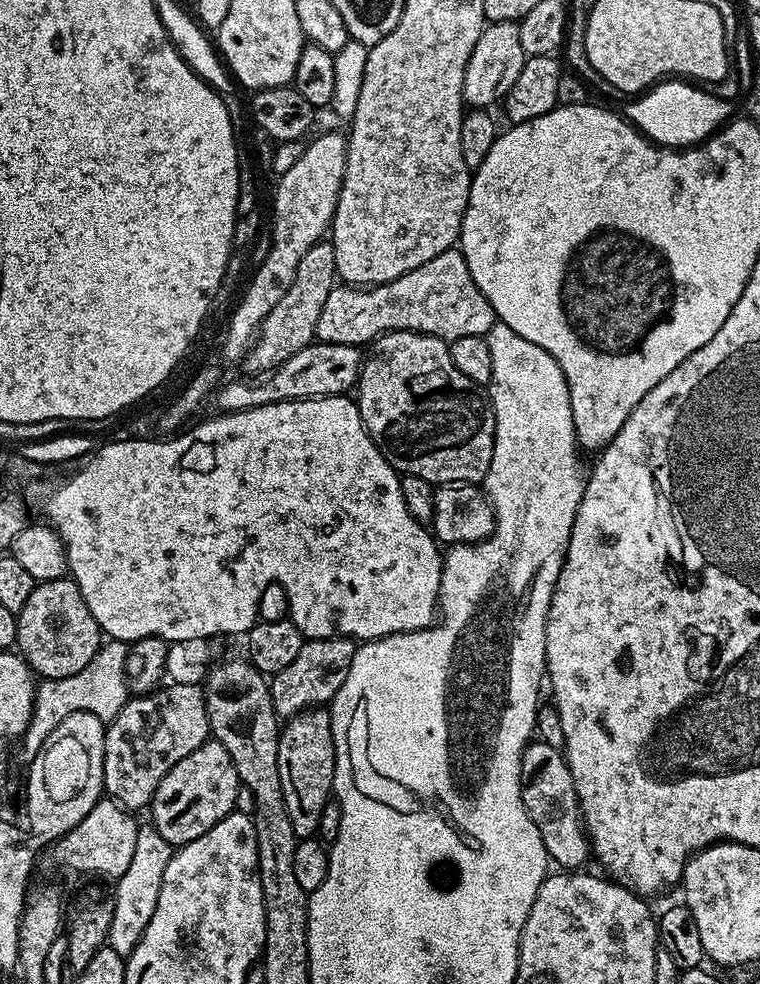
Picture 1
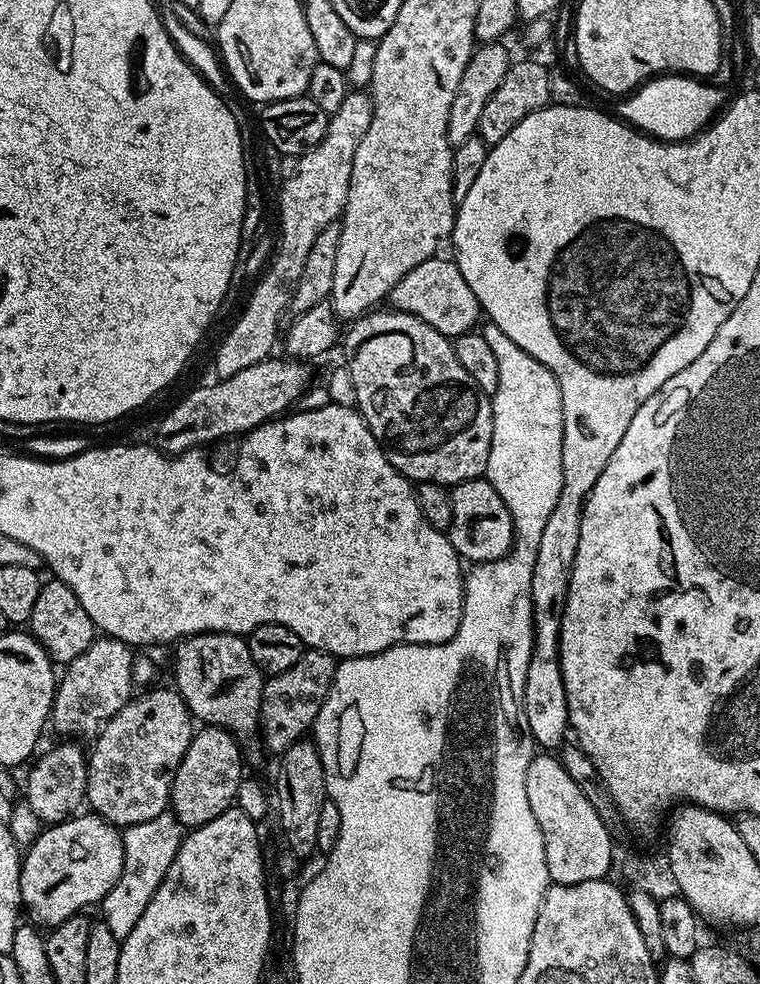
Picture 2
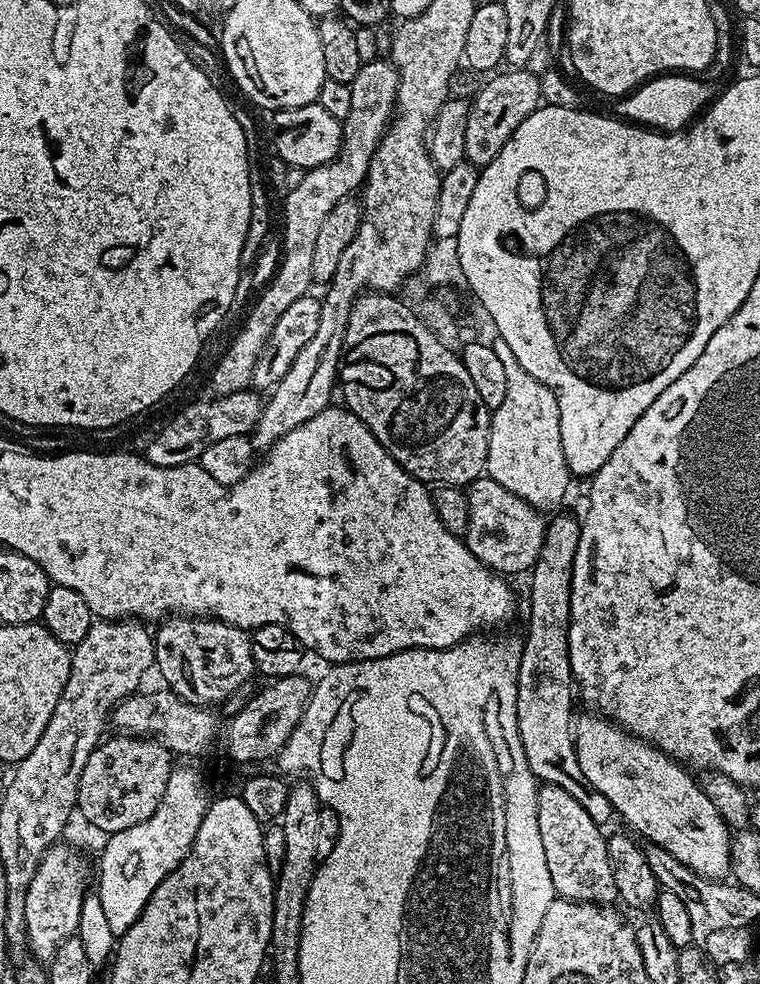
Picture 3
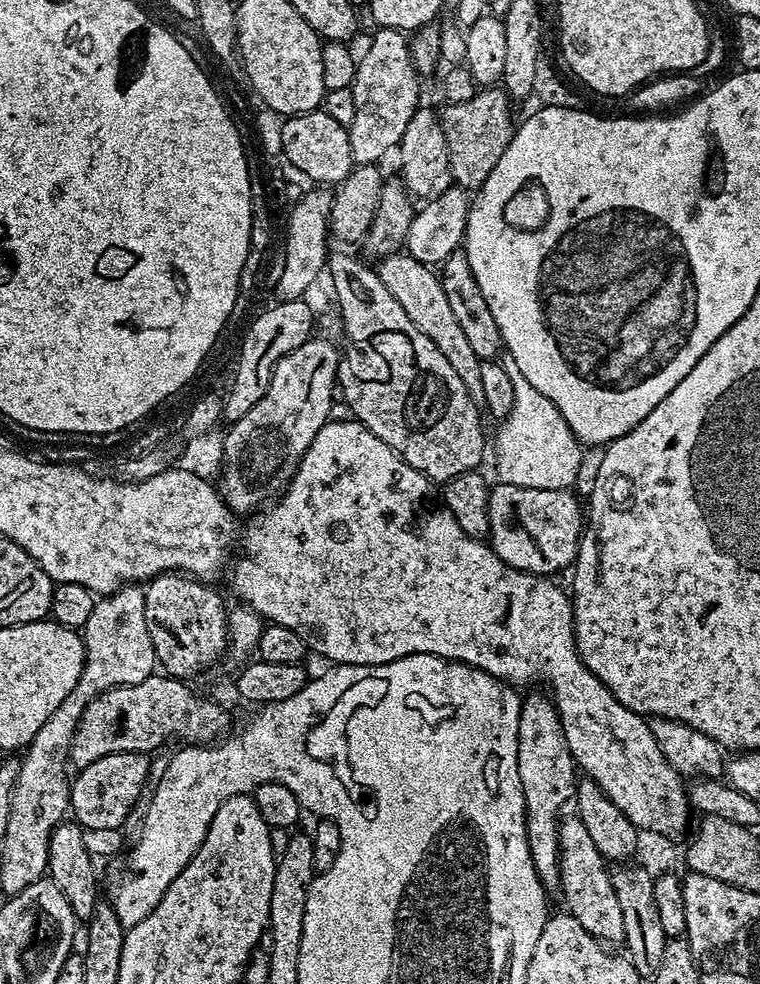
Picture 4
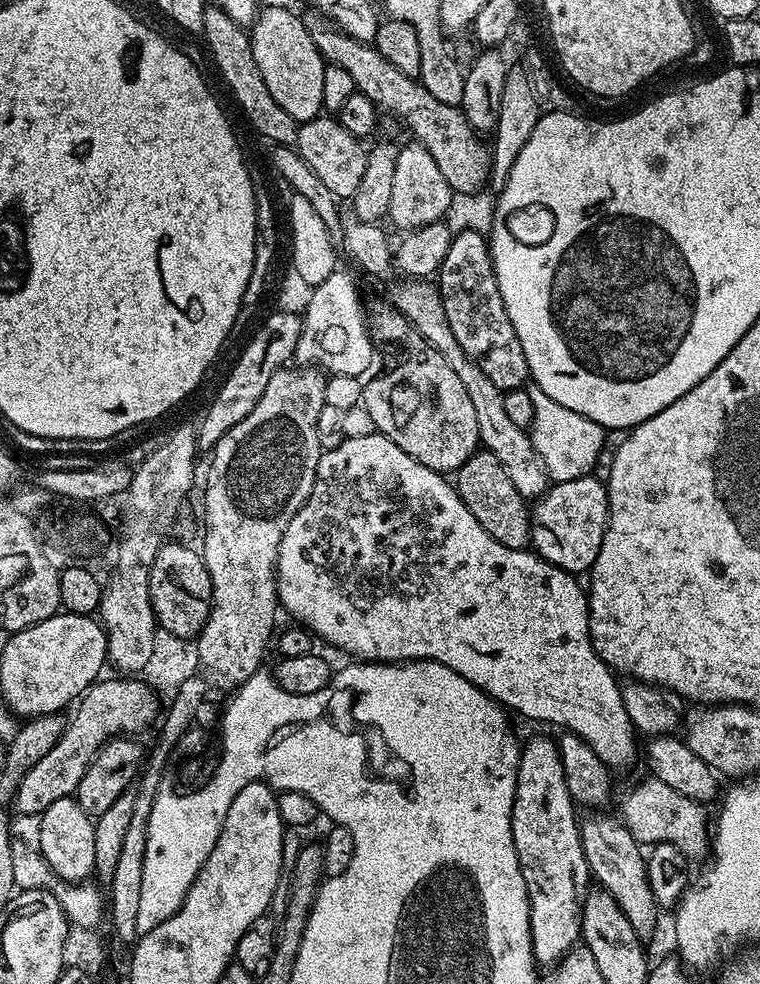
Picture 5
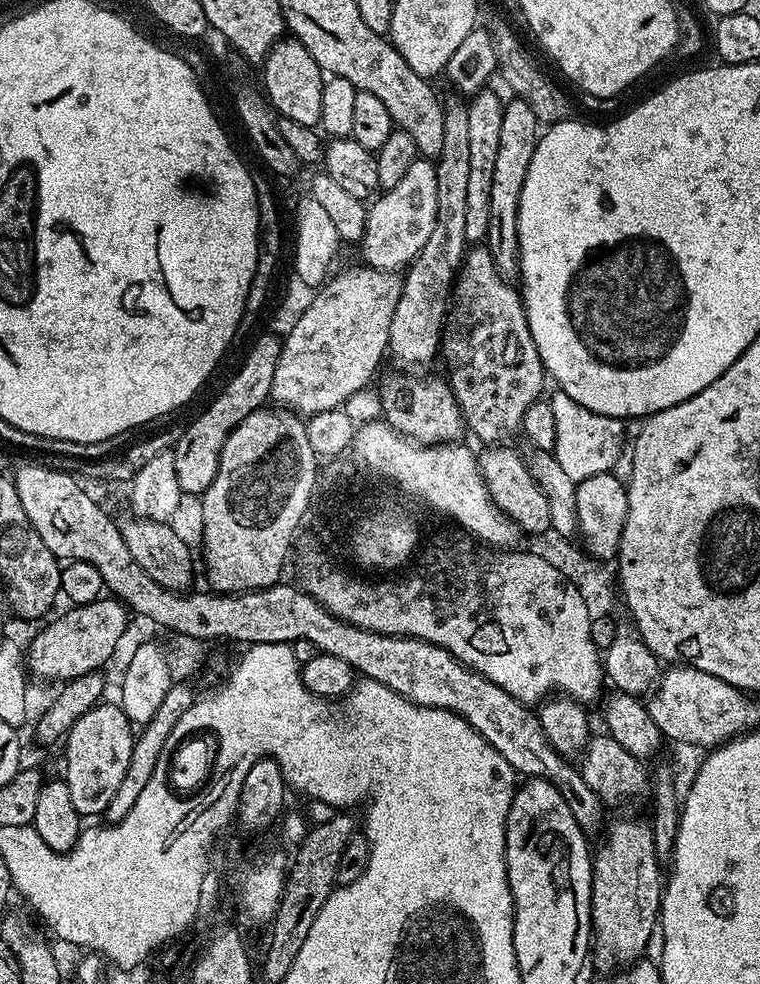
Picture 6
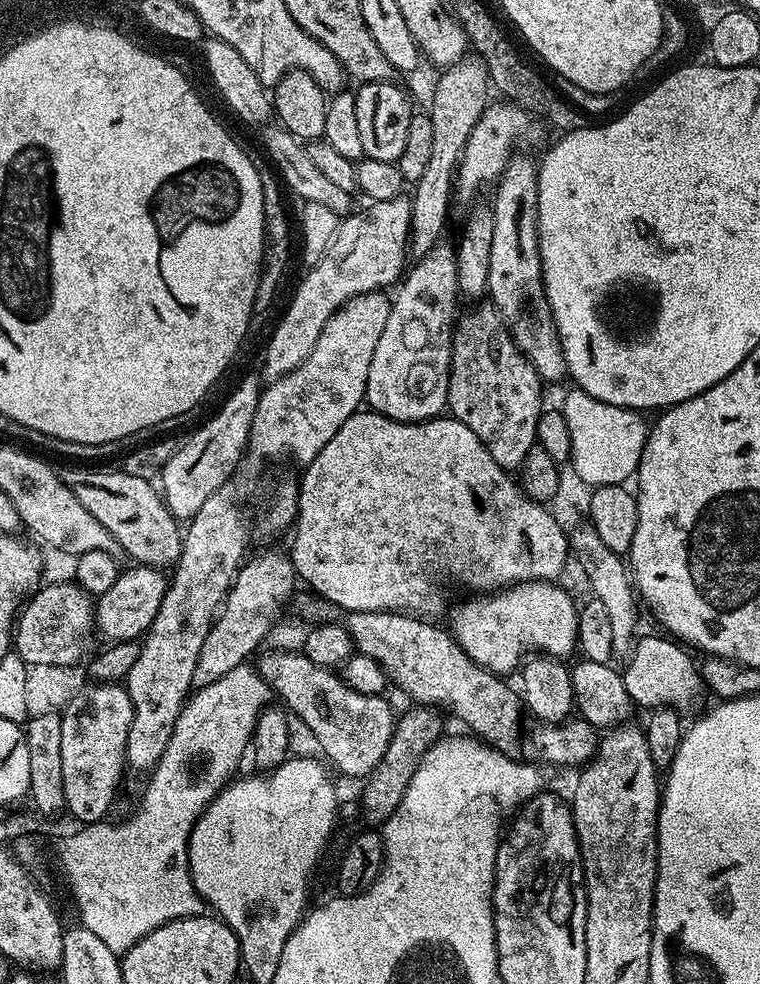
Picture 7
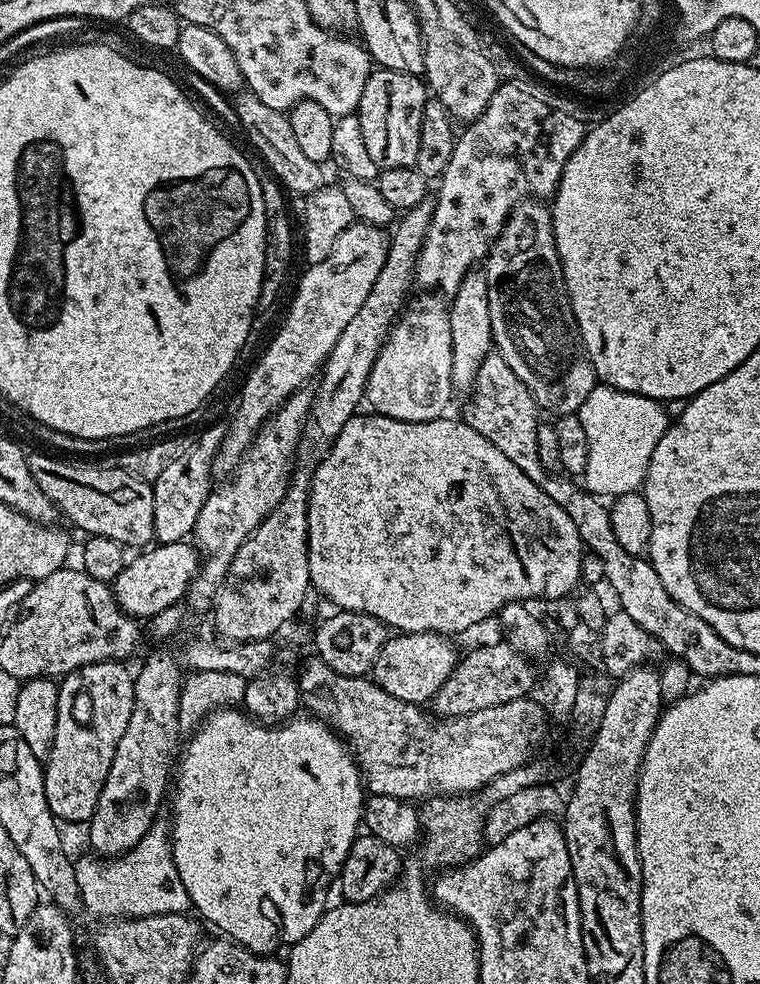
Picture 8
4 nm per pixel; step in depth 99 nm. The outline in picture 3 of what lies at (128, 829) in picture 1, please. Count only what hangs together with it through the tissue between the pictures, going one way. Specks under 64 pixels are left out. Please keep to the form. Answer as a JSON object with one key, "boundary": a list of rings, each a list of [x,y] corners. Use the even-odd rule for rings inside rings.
{"boundary":[[[57,842],[44,852],[33,881],[26,890],[26,934],[33,956],[51,960],[54,950],[66,939],[76,935],[78,914],[88,888],[88,864],[65,842]]]}

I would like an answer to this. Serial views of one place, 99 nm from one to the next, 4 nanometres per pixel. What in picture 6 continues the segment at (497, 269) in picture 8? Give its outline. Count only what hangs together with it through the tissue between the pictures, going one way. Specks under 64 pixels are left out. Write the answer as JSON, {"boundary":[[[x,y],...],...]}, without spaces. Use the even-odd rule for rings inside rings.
{"boundary":[[[509,99],[502,114],[498,159],[494,161],[494,179],[490,185],[490,226],[486,237],[486,247],[492,251],[494,262],[505,278],[515,277],[518,272],[518,198],[522,194],[522,182],[526,182],[526,170],[530,170],[530,158],[534,158],[537,139],[538,121],[534,110],[530,110],[525,100]]]}

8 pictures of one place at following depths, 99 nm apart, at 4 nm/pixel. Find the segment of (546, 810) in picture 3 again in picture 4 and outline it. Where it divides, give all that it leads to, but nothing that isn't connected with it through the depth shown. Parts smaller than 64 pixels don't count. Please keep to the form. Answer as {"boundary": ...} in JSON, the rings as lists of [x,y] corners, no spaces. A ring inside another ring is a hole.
{"boundary":[[[575,814],[561,815],[558,842],[560,843],[560,887],[564,892],[567,911],[586,931],[601,941],[623,941],[622,906],[618,906],[618,894],[614,894],[612,873],[604,855],[594,846],[594,838],[590,838],[586,826],[582,826],[579,816]]]}

